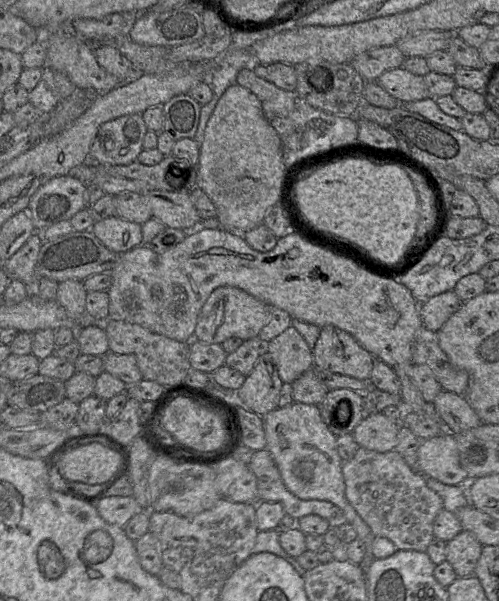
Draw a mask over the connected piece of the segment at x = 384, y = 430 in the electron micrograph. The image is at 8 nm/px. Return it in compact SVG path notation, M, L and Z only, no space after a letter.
M382 412L365 416L352 435L359 447L384 453L398 444L401 423L386 417Z

